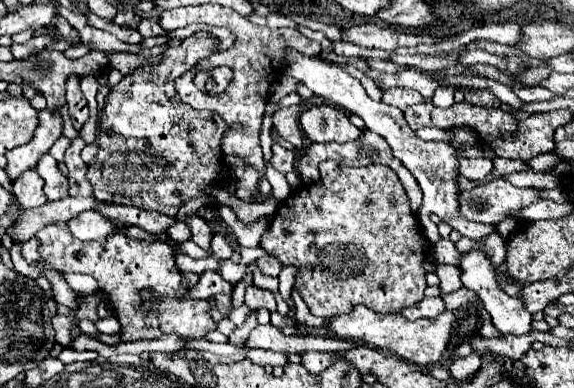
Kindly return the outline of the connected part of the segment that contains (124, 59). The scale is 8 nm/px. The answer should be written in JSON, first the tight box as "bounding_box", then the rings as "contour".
{"bounding_box":[109,53,159,75],"contour":[[[113,53],[109,57],[109,65],[119,69],[123,75],[127,75],[129,71],[133,71],[133,67],[145,65],[145,63],[159,63],[159,57],[149,57],[149,59],[141,59],[133,53]]]}

